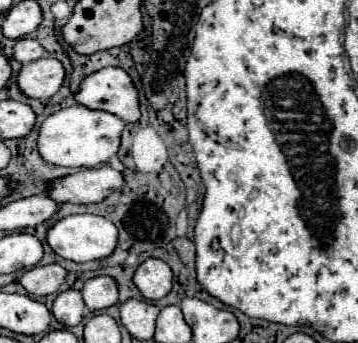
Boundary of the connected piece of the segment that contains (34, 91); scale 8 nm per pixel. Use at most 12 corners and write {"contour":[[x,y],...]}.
{"contour":[[53,57],[27,63],[17,83],[27,97],[47,99],[65,79]]}

